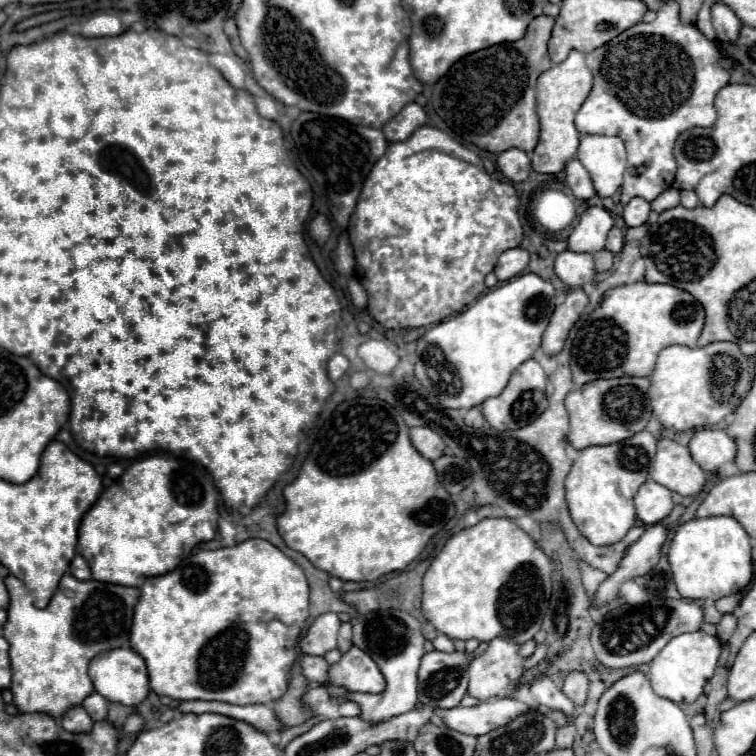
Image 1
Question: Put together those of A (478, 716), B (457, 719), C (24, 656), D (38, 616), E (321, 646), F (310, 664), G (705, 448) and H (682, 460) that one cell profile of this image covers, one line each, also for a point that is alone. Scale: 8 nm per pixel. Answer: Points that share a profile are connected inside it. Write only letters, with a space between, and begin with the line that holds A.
A B
C D
E
F
G
H

